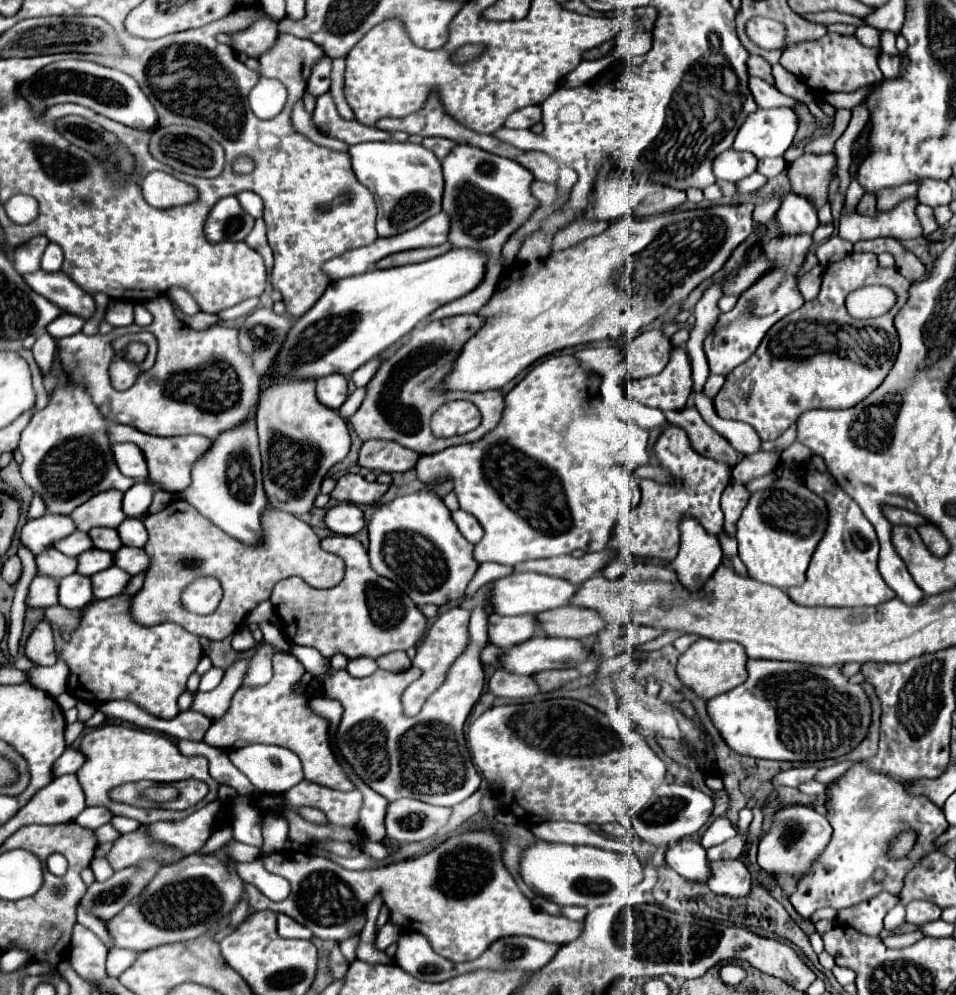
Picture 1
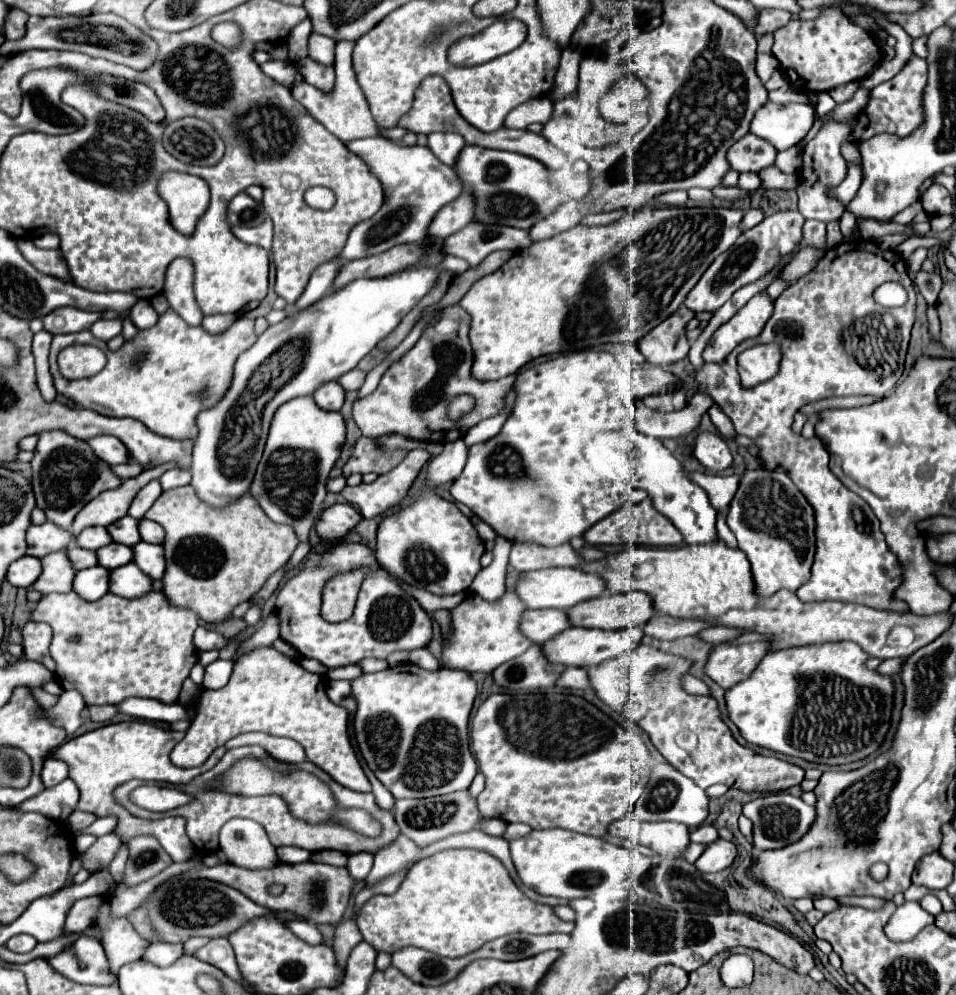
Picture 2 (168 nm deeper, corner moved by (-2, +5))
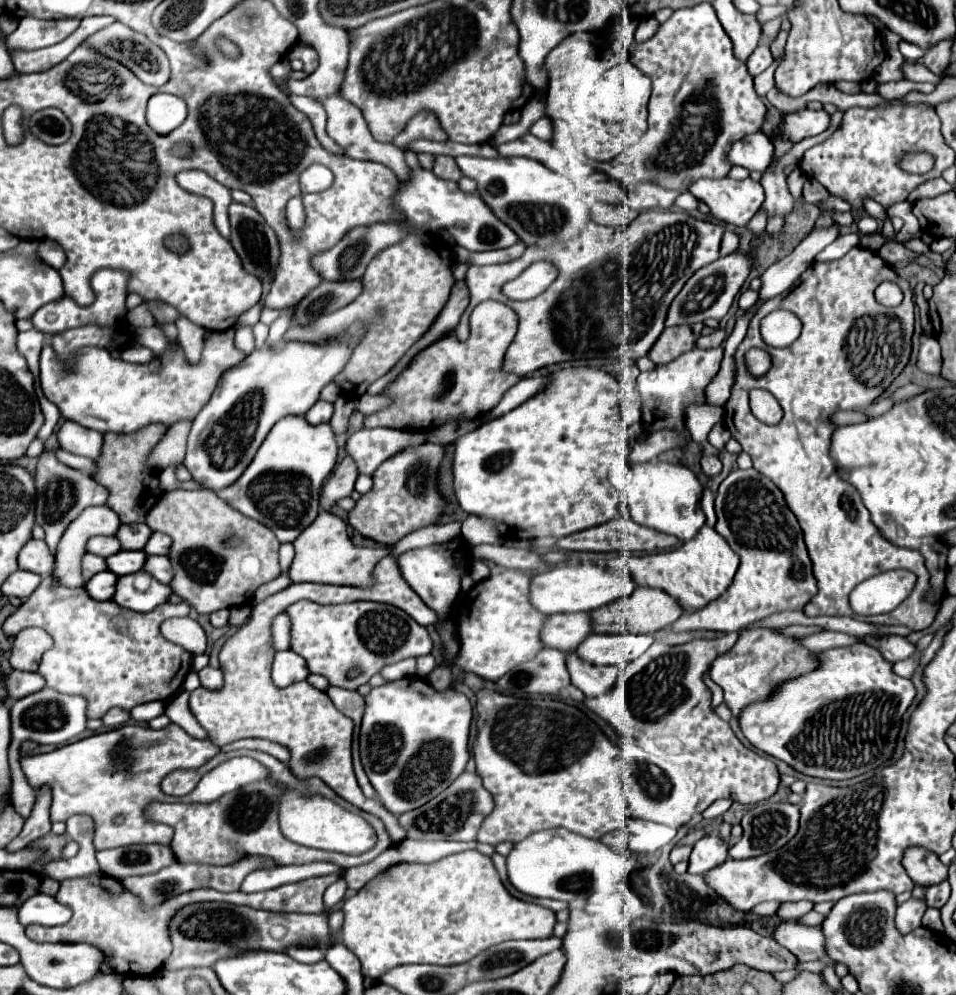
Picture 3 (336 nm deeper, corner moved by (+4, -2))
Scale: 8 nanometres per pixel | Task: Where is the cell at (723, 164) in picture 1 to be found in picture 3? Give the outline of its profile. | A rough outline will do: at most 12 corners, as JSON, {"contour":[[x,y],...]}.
{"contour":[[756,131],[736,141],[730,163],[764,171],[774,161],[768,135]]}

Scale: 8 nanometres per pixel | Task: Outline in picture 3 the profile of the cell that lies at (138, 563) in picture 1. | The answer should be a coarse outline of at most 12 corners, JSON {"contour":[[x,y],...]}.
{"contour":[[150,555],[142,567],[160,583],[170,583],[172,567],[164,555]]}

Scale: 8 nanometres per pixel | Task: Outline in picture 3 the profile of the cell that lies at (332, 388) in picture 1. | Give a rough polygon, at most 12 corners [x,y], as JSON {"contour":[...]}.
{"contour":[[318,401],[306,413],[312,425],[330,421],[334,405]]}

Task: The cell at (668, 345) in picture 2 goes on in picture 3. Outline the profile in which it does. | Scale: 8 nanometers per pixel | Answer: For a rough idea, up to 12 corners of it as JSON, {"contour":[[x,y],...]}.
{"contour":[[666,327],[648,359],[664,365],[690,349],[690,327]]}

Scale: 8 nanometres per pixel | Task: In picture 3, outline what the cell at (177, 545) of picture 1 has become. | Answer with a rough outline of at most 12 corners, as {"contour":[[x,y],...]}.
{"contour":[[170,491],[170,589],[200,615],[280,575],[276,535],[216,493]]}

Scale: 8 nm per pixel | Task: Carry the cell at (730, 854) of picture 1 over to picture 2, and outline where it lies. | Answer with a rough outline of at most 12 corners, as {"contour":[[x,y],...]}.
{"contour":[[690,844],[680,858],[694,864],[704,852],[706,844]]}

